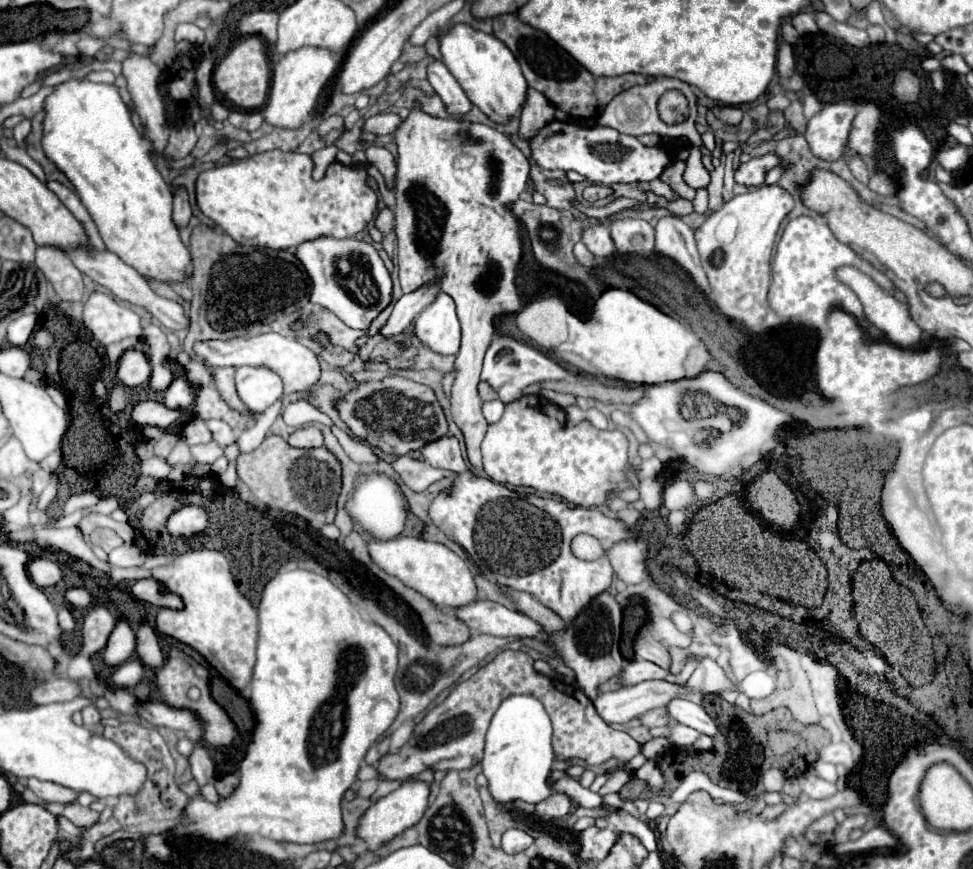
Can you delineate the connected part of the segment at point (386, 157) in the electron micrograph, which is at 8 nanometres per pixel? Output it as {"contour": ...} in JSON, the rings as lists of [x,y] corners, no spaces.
{"contour":[[[369,146],[365,150],[365,154],[367,154],[369,164],[377,166],[381,170],[381,174],[387,178],[387,184],[393,186],[393,178],[395,178],[395,170],[397,170],[395,162],[393,162],[393,154],[383,146]]]}

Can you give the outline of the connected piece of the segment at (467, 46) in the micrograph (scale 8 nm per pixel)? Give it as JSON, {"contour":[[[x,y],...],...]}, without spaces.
{"contour":[[[457,24],[449,28],[441,38],[443,64],[457,78],[467,98],[487,114],[495,124],[507,124],[527,102],[529,84],[521,72],[513,52],[495,36],[473,30],[469,24]]]}

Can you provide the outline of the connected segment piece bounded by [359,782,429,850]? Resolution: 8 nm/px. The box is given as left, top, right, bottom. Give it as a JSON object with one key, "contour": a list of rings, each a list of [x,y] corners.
{"contour":[[[403,782],[401,788],[373,802],[359,822],[359,836],[367,842],[369,850],[377,850],[383,842],[389,842],[393,836],[415,826],[417,820],[421,820],[421,816],[427,810],[427,796],[429,796],[427,782]]]}

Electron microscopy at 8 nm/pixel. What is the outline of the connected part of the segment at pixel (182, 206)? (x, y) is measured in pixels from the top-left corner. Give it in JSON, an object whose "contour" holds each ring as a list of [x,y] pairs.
{"contour":[[[181,186],[175,192],[175,204],[173,204],[173,220],[177,226],[185,226],[191,218],[191,204],[189,204],[189,192]]]}

